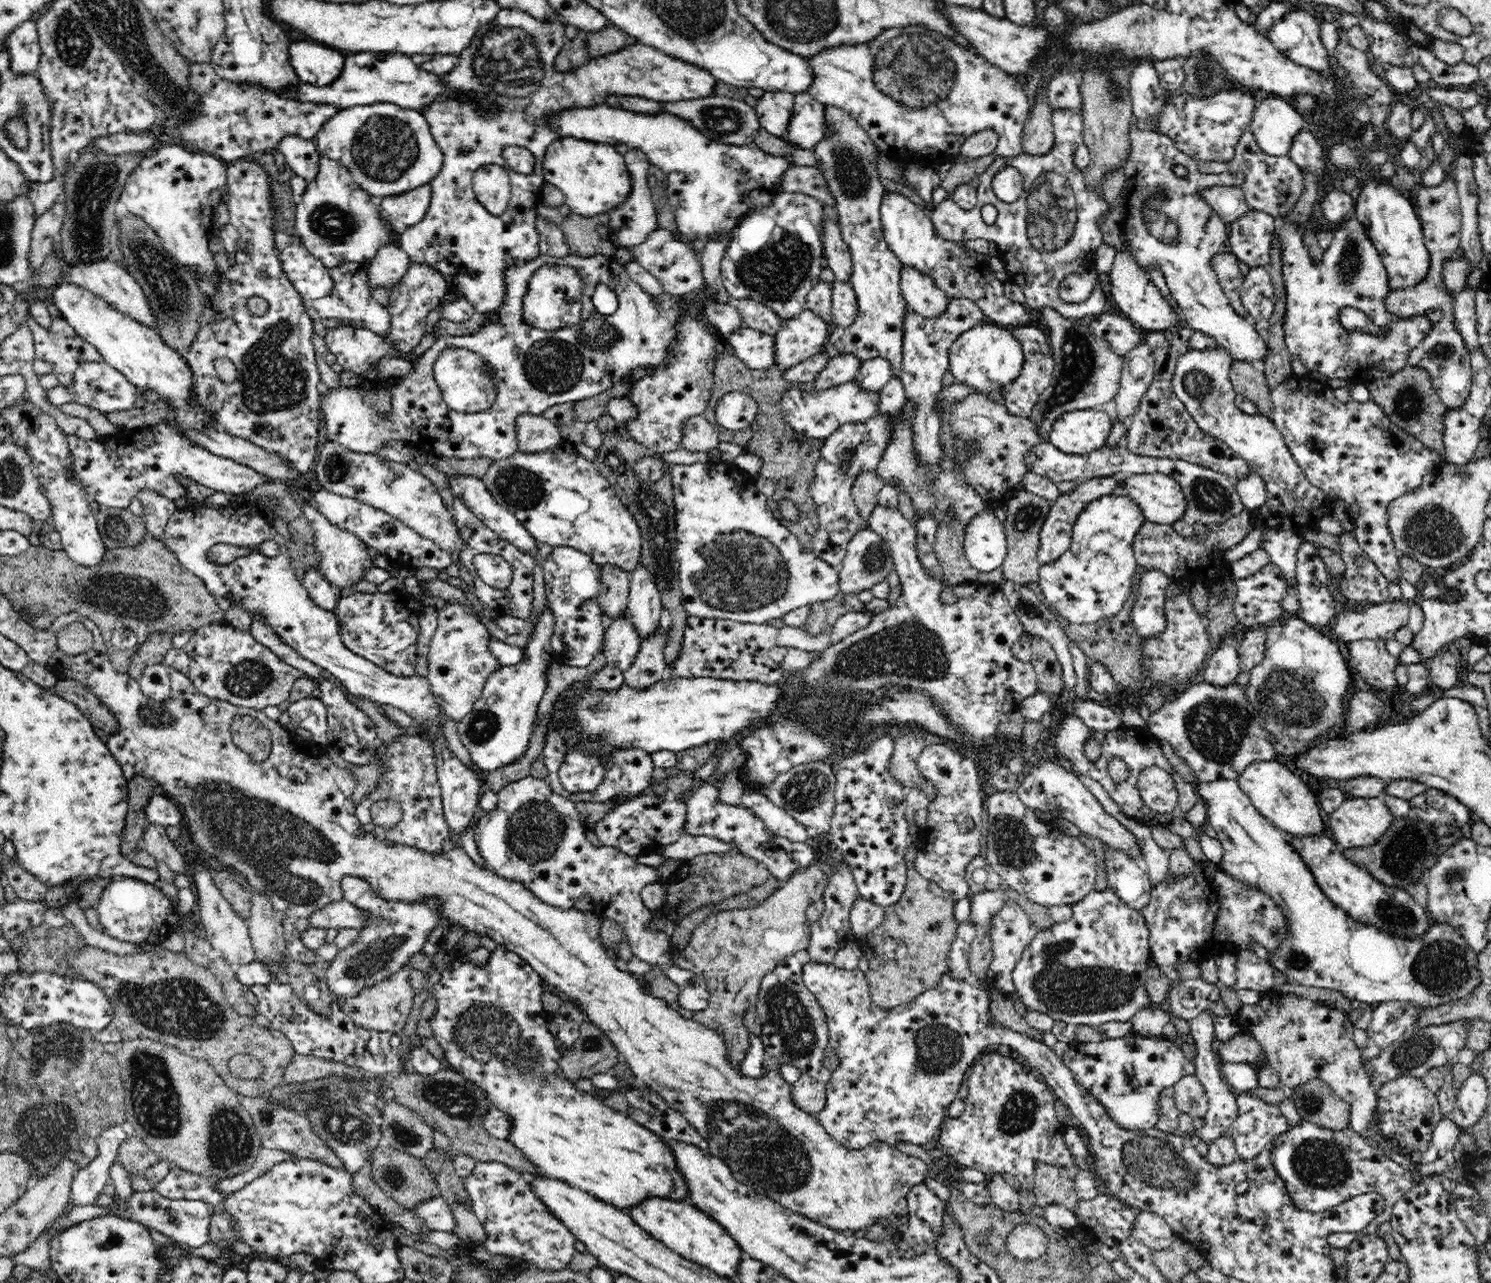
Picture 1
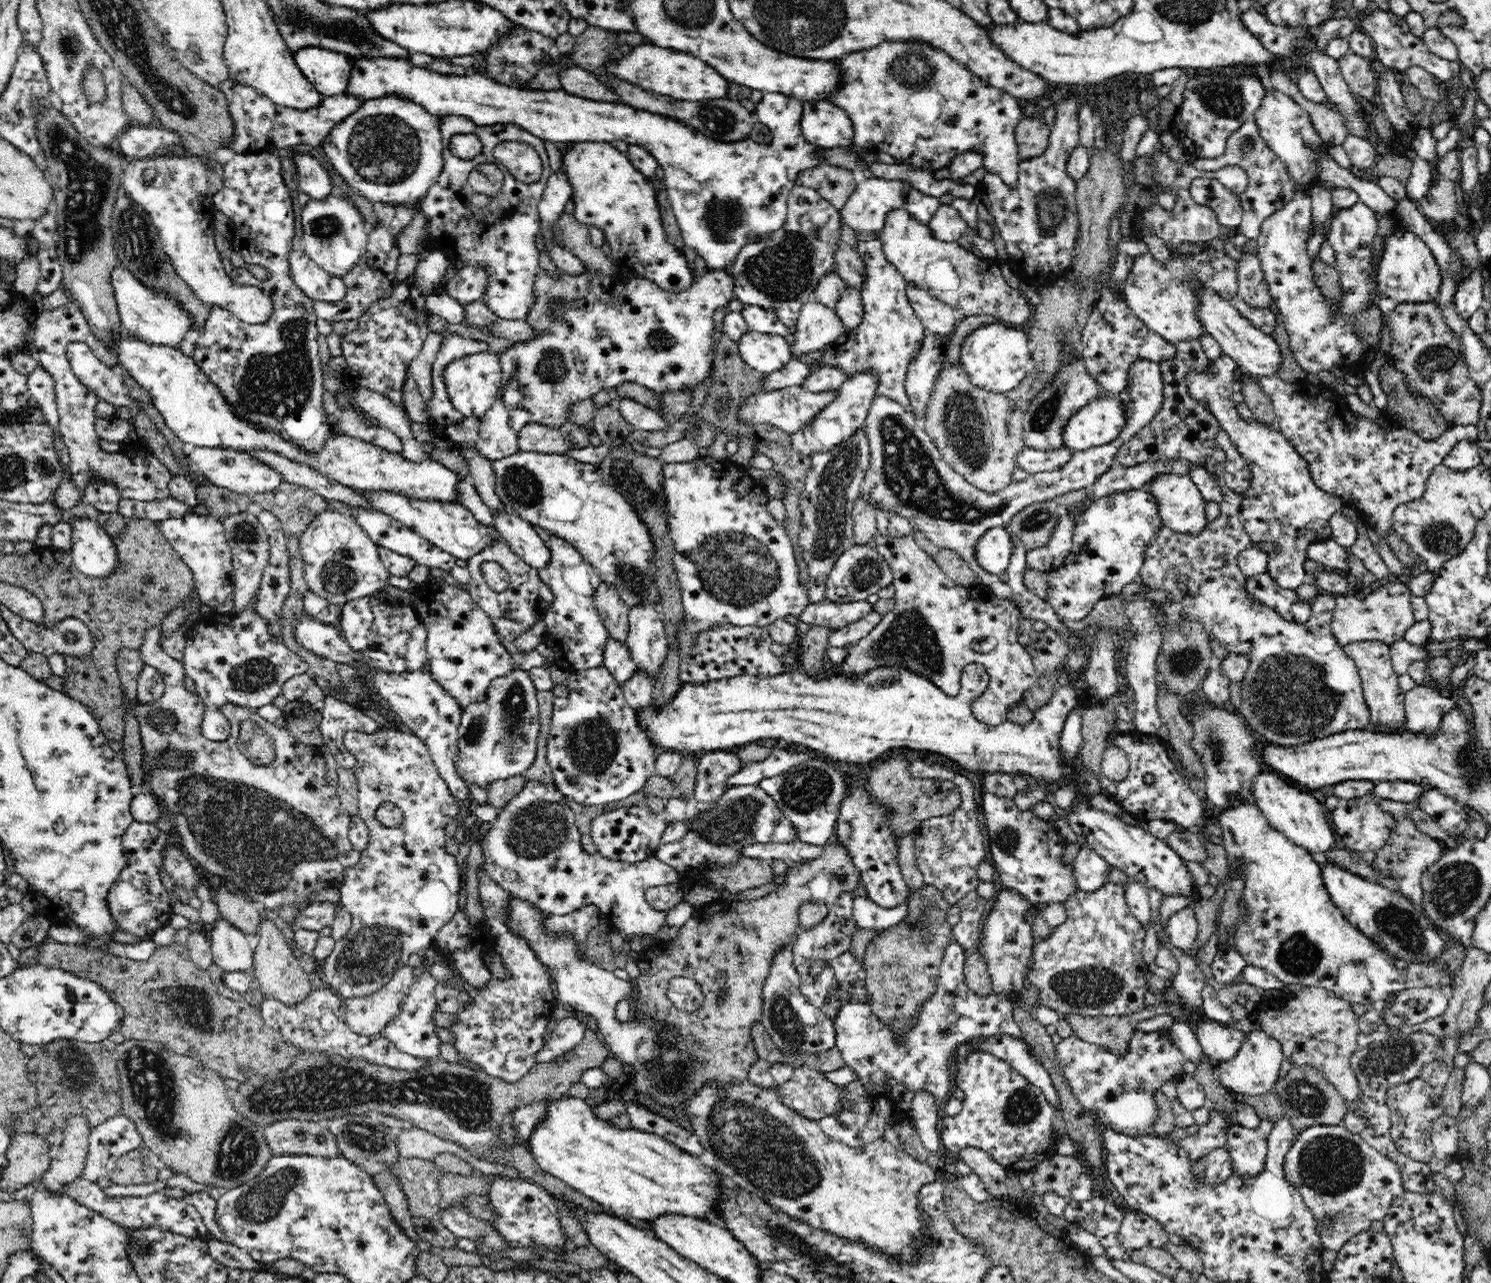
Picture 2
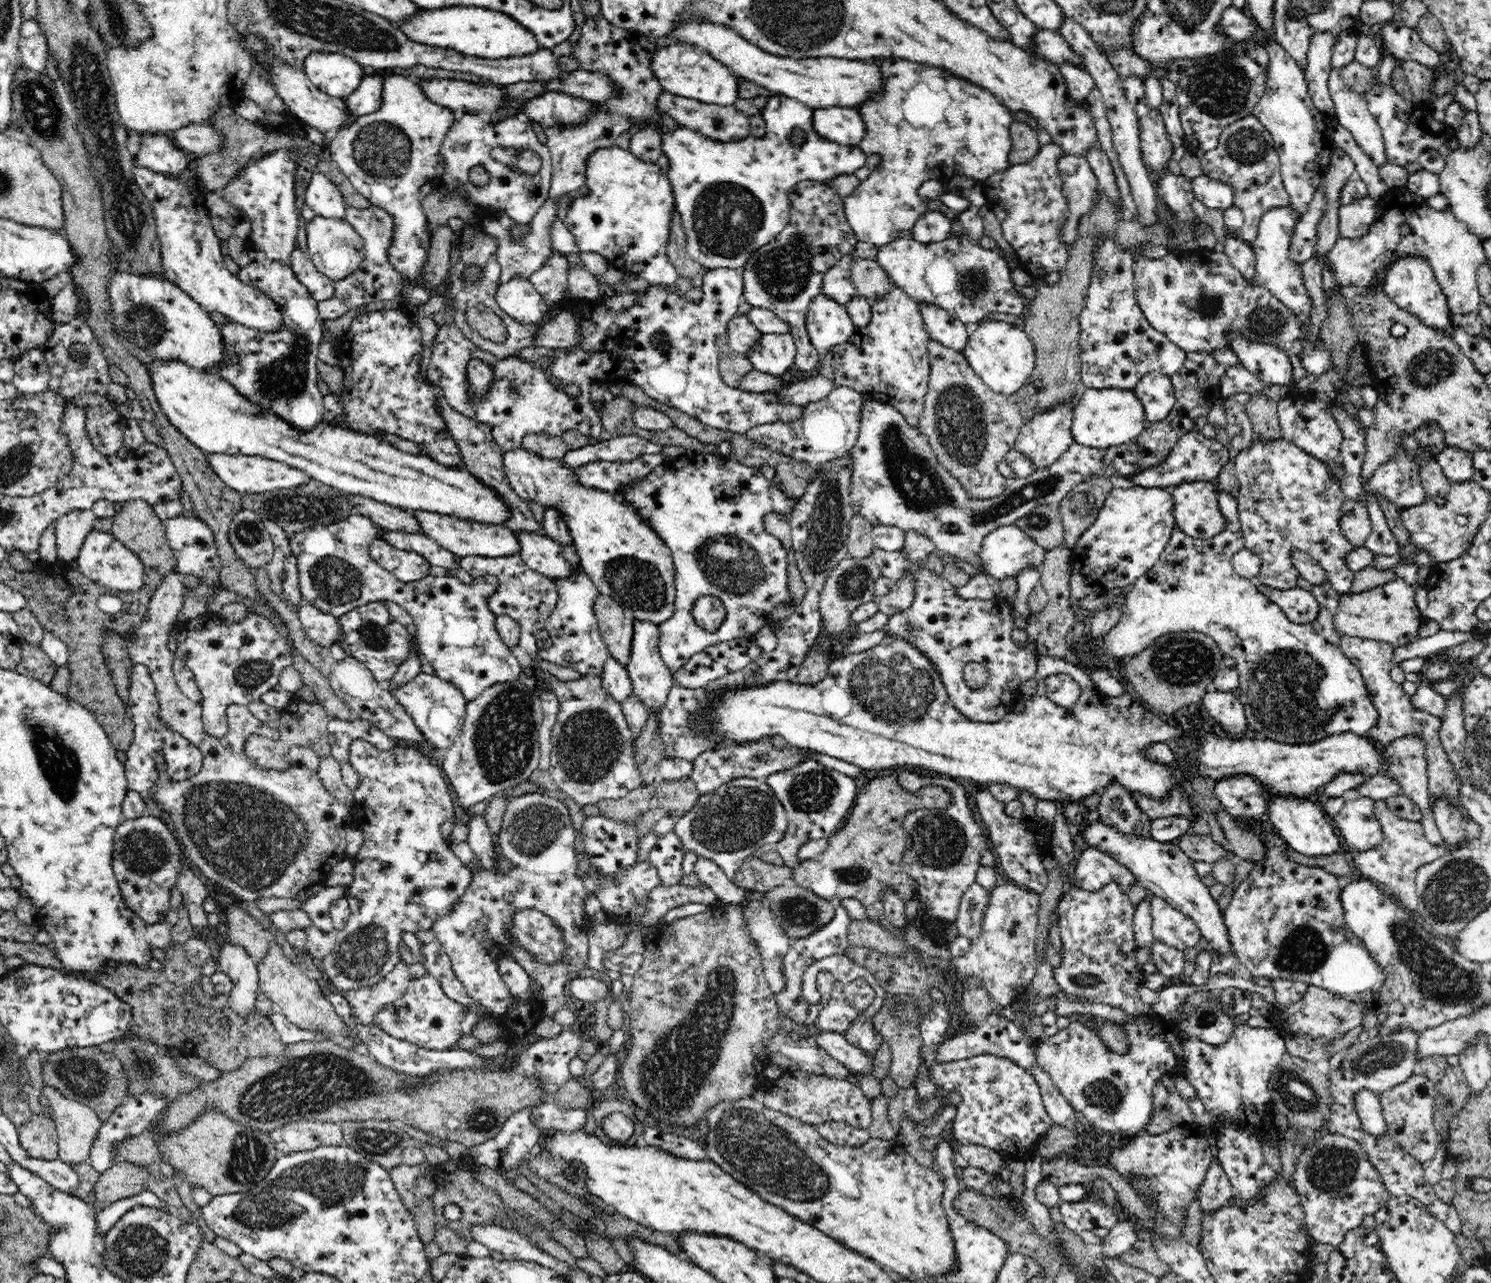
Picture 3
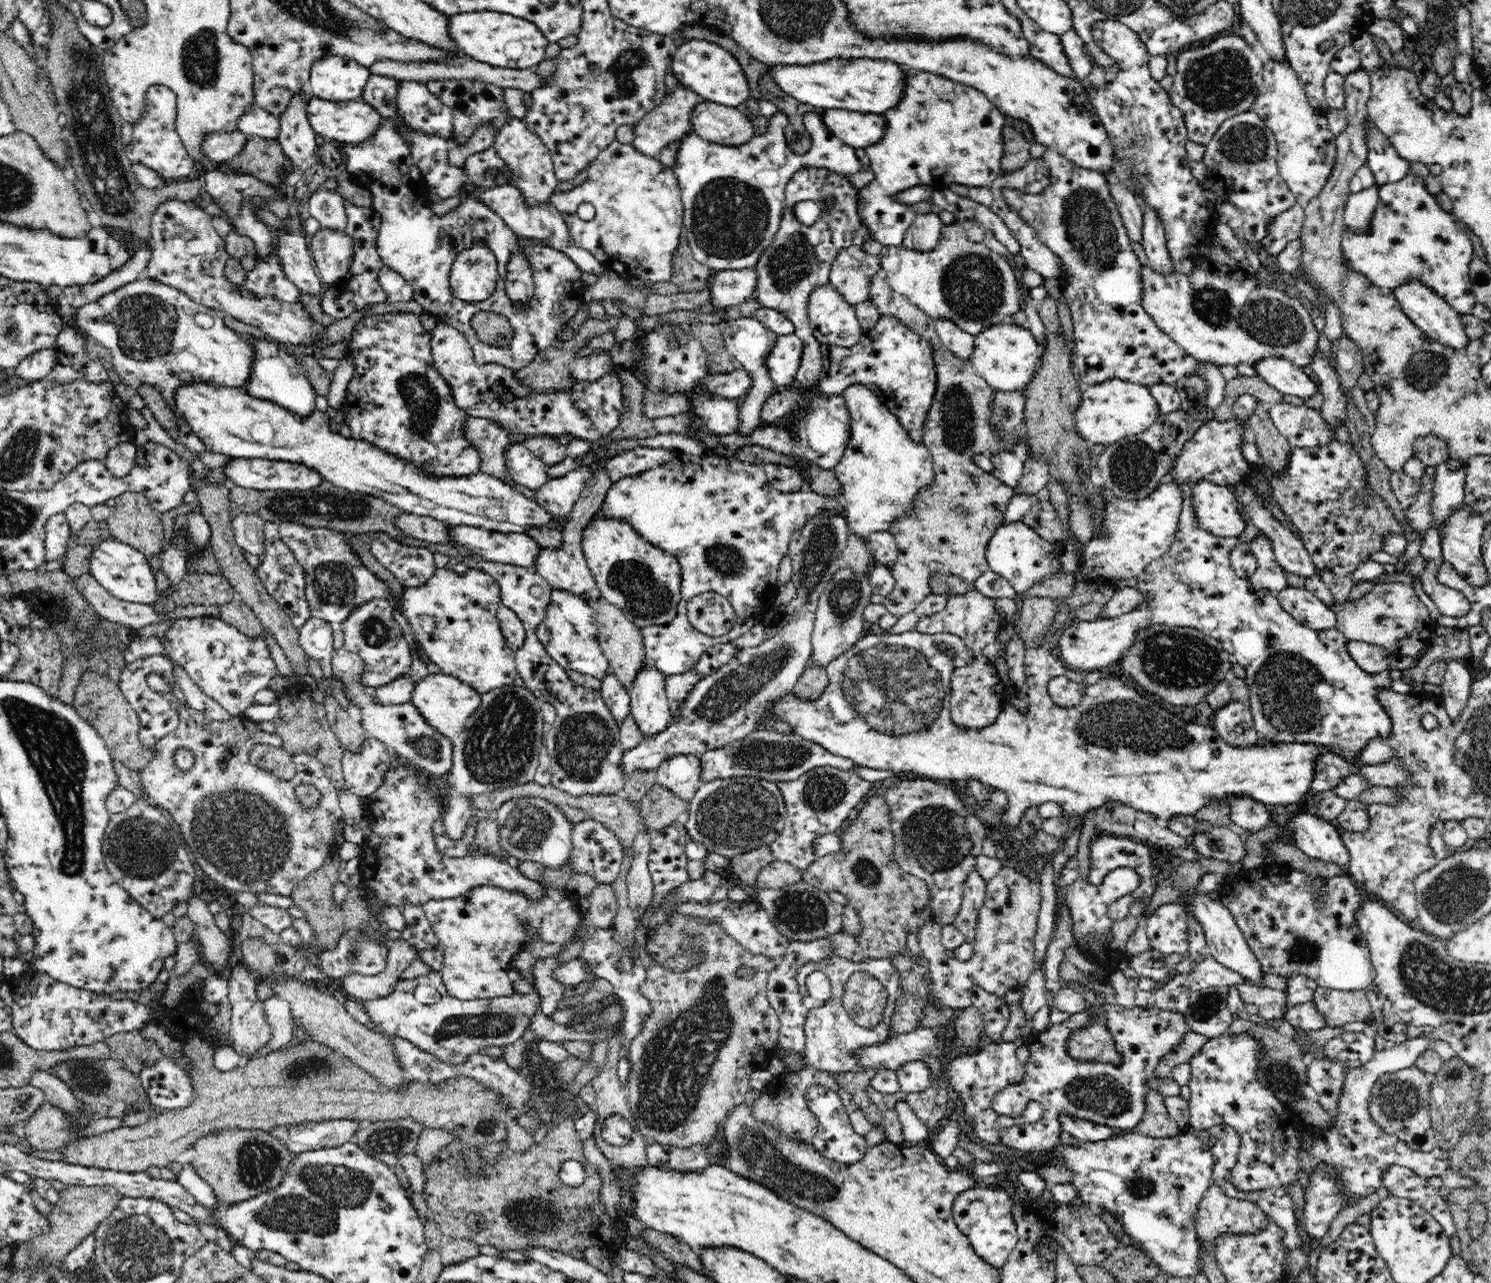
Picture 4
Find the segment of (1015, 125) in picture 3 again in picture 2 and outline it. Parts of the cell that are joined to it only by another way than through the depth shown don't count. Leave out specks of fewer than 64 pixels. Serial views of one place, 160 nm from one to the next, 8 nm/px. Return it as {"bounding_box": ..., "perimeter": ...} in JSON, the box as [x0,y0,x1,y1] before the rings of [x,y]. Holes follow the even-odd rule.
{"bounding_box":[1014,118,1051,160],"perimeter":[[[1026,118],[1014,130],[1018,154],[1022,160],[1038,158],[1046,152],[1051,134],[1051,126],[1042,119]]]}

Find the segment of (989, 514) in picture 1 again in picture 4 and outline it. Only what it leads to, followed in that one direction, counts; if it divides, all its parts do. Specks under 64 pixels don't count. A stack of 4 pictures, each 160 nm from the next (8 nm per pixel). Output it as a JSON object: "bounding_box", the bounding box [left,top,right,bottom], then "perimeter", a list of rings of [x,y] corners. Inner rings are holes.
{"bounding_box":[985,520,1063,592],"perimeter":[[[1022,520],[1001,524],[989,540],[985,557],[989,562],[989,570],[1010,581],[1016,592],[1026,591],[1046,576],[1062,571],[1063,547],[1061,542],[1052,542],[1040,536]]]}

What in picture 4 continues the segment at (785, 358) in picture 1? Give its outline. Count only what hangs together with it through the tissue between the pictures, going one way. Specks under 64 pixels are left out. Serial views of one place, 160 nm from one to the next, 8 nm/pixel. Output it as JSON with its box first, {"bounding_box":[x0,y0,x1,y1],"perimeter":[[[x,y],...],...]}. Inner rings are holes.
{"bounding_box":[808,282,863,347],"perimeter":[[[828,282],[808,296],[808,318],[818,342],[828,345],[851,347],[863,336],[855,308]]]}

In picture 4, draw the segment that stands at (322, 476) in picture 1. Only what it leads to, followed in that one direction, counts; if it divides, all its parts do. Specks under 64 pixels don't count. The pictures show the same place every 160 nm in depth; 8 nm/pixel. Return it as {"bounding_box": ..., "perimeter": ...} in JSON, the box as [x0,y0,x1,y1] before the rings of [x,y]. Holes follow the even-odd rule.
{"bounding_box":[450,527,542,567],"perimeter":[[[451,527],[450,536],[477,558],[517,567],[535,566],[542,548],[527,533],[503,533],[478,527]]]}

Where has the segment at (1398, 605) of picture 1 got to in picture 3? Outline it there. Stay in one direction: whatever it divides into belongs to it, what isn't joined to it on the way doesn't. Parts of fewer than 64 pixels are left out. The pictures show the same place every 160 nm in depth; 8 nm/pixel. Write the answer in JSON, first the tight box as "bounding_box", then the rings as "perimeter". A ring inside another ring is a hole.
{"bounding_box":[1333,577,1427,649],"perimeter":[[[1400,577],[1358,594],[1341,595],[1333,624],[1341,636],[1376,640],[1390,644],[1394,649],[1408,646],[1419,640],[1420,626],[1427,621],[1416,605],[1415,596],[1415,587]]]}

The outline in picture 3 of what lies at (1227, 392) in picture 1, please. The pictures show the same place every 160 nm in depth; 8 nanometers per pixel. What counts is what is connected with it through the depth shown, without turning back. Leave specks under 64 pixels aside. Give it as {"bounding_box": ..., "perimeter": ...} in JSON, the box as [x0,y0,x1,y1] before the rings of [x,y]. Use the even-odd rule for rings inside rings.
{"bounding_box":[1235,438,1356,595],"perimeter":[[[1254,438],[1249,449],[1241,450],[1235,457],[1235,471],[1239,480],[1237,494],[1237,511],[1245,548],[1258,555],[1261,560],[1260,572],[1254,578],[1260,586],[1288,590],[1297,587],[1299,577],[1290,554],[1294,550],[1307,552],[1324,569],[1325,578],[1342,595],[1351,592],[1354,578],[1346,564],[1346,555],[1356,549],[1353,544],[1342,534],[1340,528],[1341,506],[1346,498],[1340,487],[1340,481],[1331,478],[1332,467],[1324,460],[1304,452],[1294,443],[1282,439],[1266,441]]]}

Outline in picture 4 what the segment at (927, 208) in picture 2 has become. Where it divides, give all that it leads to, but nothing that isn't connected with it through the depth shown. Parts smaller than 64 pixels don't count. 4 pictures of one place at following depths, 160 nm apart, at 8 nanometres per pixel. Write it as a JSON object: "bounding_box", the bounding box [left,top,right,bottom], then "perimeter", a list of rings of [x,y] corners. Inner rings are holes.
{"bounding_box":[859,68,1009,246],"perimeter":[[[905,68],[906,87],[903,88],[904,98],[900,104],[881,115],[886,121],[886,134],[874,146],[864,148],[870,159],[871,170],[874,172],[874,182],[860,189],[859,216],[867,225],[871,239],[883,246],[900,246],[903,244],[906,230],[912,226],[917,215],[910,205],[901,204],[895,195],[908,191],[916,186],[933,189],[947,188],[950,184],[972,187],[990,187],[1003,172],[1001,159],[1004,155],[1003,130],[1009,123],[1008,117],[993,106],[992,101],[975,88],[945,79],[926,71],[916,71]]]}

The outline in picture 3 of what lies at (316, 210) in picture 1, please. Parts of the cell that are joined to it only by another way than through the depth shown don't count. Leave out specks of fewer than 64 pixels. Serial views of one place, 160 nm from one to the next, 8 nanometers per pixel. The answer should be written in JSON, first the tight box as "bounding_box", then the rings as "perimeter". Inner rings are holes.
{"bounding_box":[305,215,365,280],"perimeter":[[[315,215],[307,222],[306,232],[308,248],[305,254],[316,270],[322,272],[328,279],[342,280],[353,274],[364,261],[365,250],[362,237],[345,218],[329,219]]]}

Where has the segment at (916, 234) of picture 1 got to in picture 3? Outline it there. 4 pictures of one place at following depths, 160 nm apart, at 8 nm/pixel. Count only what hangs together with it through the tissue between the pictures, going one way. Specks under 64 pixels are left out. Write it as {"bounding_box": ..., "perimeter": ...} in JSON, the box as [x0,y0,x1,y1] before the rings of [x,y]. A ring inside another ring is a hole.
{"bounding_box":[877,231,1024,327],"perimeter":[[[900,231],[899,238],[891,243],[878,247],[877,264],[886,272],[892,284],[908,293],[910,298],[917,303],[934,304],[952,313],[952,316],[969,327],[974,327],[990,312],[1014,314],[1019,316],[1024,308],[1024,296],[1019,294],[1019,289],[1012,283],[1011,273],[1007,262],[998,251],[984,250],[978,242],[974,242],[966,235],[957,237],[951,235],[940,242],[922,244],[912,239],[910,231]]]}

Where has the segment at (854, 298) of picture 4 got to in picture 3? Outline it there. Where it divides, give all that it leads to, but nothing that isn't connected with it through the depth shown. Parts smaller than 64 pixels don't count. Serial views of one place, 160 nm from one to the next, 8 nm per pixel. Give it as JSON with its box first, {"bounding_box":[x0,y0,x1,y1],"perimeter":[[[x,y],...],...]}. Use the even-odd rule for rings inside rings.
{"bounding_box":[821,253,858,305],"perimeter":[[[852,253],[845,255],[833,265],[823,276],[821,292],[830,296],[838,304],[845,305],[857,294],[855,284],[852,282],[852,265],[858,261]]]}

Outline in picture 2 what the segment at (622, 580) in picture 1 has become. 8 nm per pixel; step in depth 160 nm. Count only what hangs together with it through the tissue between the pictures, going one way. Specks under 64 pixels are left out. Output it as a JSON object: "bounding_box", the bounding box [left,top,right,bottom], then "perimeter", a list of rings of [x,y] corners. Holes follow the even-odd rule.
{"bounding_box":[593,581,629,644],"perimeter":[[[604,581],[598,585],[593,604],[608,630],[609,637],[616,640],[618,644],[627,642],[629,632],[629,606],[621,600],[616,586]]]}

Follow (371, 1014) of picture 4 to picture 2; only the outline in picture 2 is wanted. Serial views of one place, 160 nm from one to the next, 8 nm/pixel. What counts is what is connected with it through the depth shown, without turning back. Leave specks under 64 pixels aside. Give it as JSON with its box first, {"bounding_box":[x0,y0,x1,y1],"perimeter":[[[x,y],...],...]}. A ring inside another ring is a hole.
{"bounding_box":[381,945,445,1060],"perimeter":[[[430,945],[424,950],[423,969],[419,980],[414,982],[414,986],[410,986],[408,994],[400,1002],[400,1012],[396,1016],[392,1016],[392,1020],[388,1022],[388,1026],[382,1030],[381,1034],[388,1040],[391,1040],[400,1052],[406,1052],[410,1056],[427,1057],[427,1060],[437,1060],[438,1046],[441,1041],[436,1036],[436,1026],[432,1022],[434,1012],[438,1010],[439,1003],[435,997],[435,988],[437,980],[428,971],[430,964],[442,963],[445,958],[442,953],[434,946]]]}

